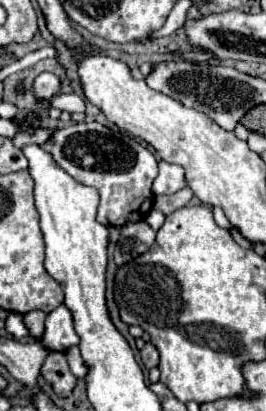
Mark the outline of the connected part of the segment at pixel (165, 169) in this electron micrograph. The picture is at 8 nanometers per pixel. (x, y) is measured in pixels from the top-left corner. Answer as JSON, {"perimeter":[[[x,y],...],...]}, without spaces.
{"perimeter":[[[159,161],[159,175],[157,175],[155,183],[153,183],[153,193],[155,195],[177,193],[185,185],[187,185],[187,181],[185,181],[183,167],[167,163],[167,161]]]}

